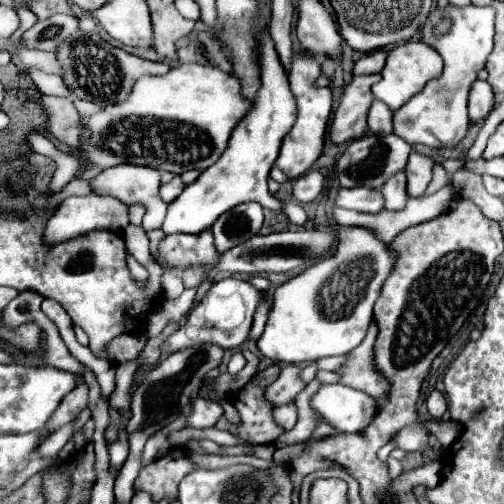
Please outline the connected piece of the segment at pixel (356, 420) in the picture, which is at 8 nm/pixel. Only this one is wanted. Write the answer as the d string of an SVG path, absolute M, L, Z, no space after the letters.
M341 383L323 385L311 399L311 407L319 411L339 433L363 431L377 413L375 397Z

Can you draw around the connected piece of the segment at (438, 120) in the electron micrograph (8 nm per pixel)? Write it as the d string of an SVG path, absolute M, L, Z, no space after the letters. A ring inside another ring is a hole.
M447 7L445 13L439 13L439 19L451 19L451 29L445 35L435 35L435 25L423 25L423 43L431 45L445 61L445 69L439 79L433 79L425 85L425 89L409 99L399 111L393 113L395 135L405 139L407 143L423 143L433 149L455 147L469 129L467 117L467 95L471 83L477 79L477 71L485 67L489 53L493 51L493 7Z

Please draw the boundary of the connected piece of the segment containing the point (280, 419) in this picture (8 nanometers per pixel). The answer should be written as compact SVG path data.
M294 402L287 403L283 407L277 407L273 411L275 415L275 421L283 427L283 429L293 429L293 425L297 423L297 408Z

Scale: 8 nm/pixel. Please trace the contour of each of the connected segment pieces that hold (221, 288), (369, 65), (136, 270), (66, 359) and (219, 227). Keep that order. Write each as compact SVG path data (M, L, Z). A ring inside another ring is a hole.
M235 277L221 279L211 285L211 289L203 297L203 301L189 311L187 323L177 333L173 333L163 343L161 349L169 351L169 353L177 353L185 347L203 345L203 343L219 343L223 349L237 349L249 339L253 315L263 301L265 301L265 293L255 289L249 281L235 279Z
M377 49L371 53L365 53L353 67L353 75L371 75L371 73L379 73L385 65L387 59L387 51Z
M129 253L127 255L127 265L134 279L145 281L149 277L147 270L140 265Z
M49 323L49 333L47 333L47 343L45 343L45 361L55 367L55 369L65 369L77 375L83 375L87 367L79 363L65 347L63 339L59 337L59 331L53 323Z
M241 203L231 211L223 213L211 227L215 237L215 247L219 253L247 241L257 235L263 225L263 207L259 203Z

